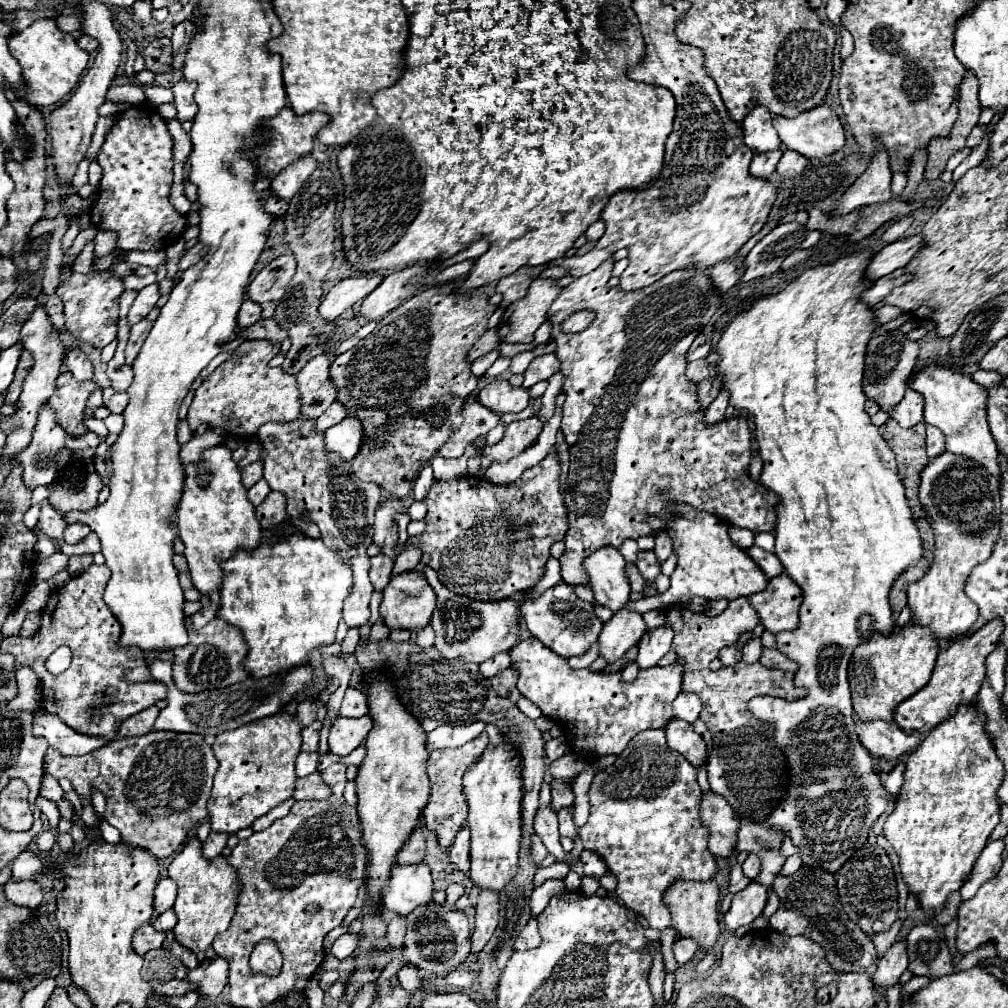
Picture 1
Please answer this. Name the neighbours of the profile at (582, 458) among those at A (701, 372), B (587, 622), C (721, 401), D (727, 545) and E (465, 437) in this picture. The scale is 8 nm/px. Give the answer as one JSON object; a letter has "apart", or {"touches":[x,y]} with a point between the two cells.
{"A":{"touches":[687,376]},"B":{"touches":[567,583]},"C":{"touches":[707,420]},"D":{"touches":[695,509]},"E":"apart"}

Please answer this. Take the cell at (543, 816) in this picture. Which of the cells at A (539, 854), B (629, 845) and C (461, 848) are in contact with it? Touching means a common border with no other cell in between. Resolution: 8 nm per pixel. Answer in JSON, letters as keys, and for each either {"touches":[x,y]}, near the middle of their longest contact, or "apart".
{"A":{"touches":[542,842]},"B":"apart","C":"apart"}

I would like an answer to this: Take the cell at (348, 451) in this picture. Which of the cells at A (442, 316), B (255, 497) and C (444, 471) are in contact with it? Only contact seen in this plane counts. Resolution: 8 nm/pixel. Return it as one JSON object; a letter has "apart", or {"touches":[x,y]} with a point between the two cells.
{"A":{"touches":[363,433]},"B":"apart","C":"apart"}

